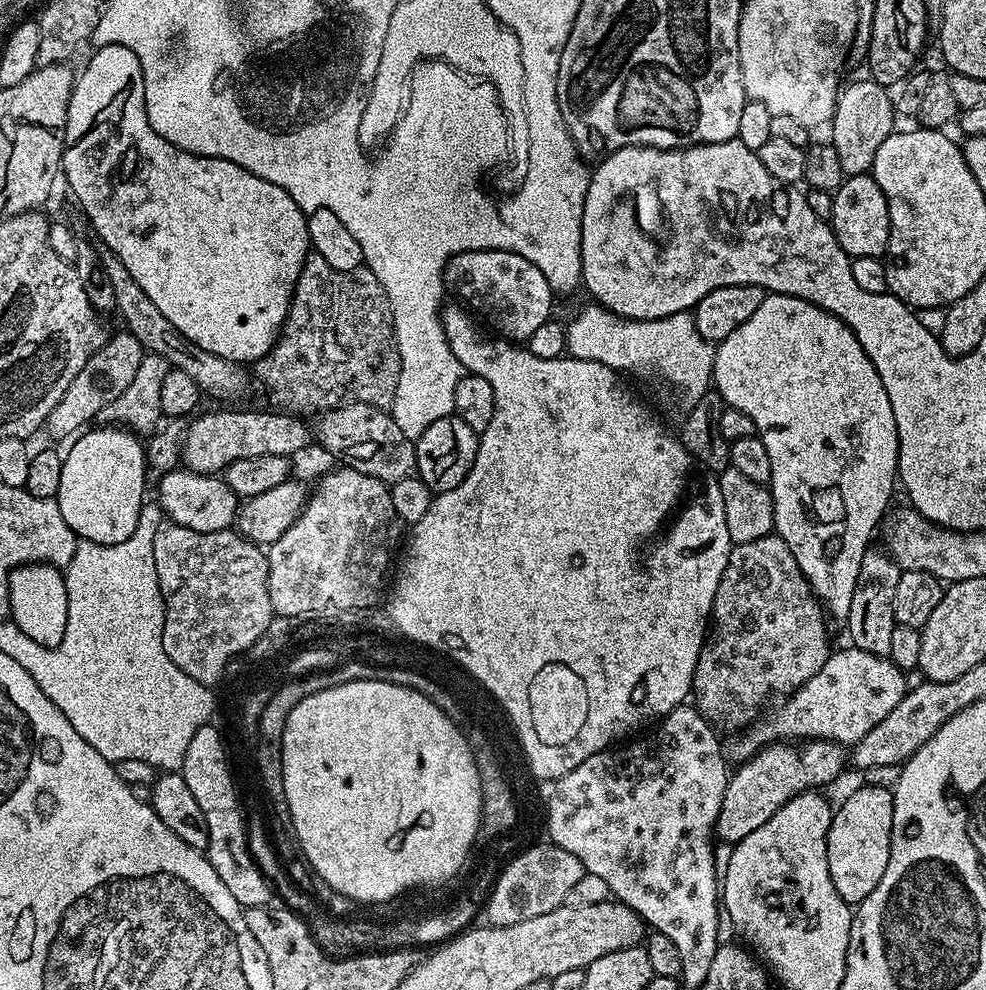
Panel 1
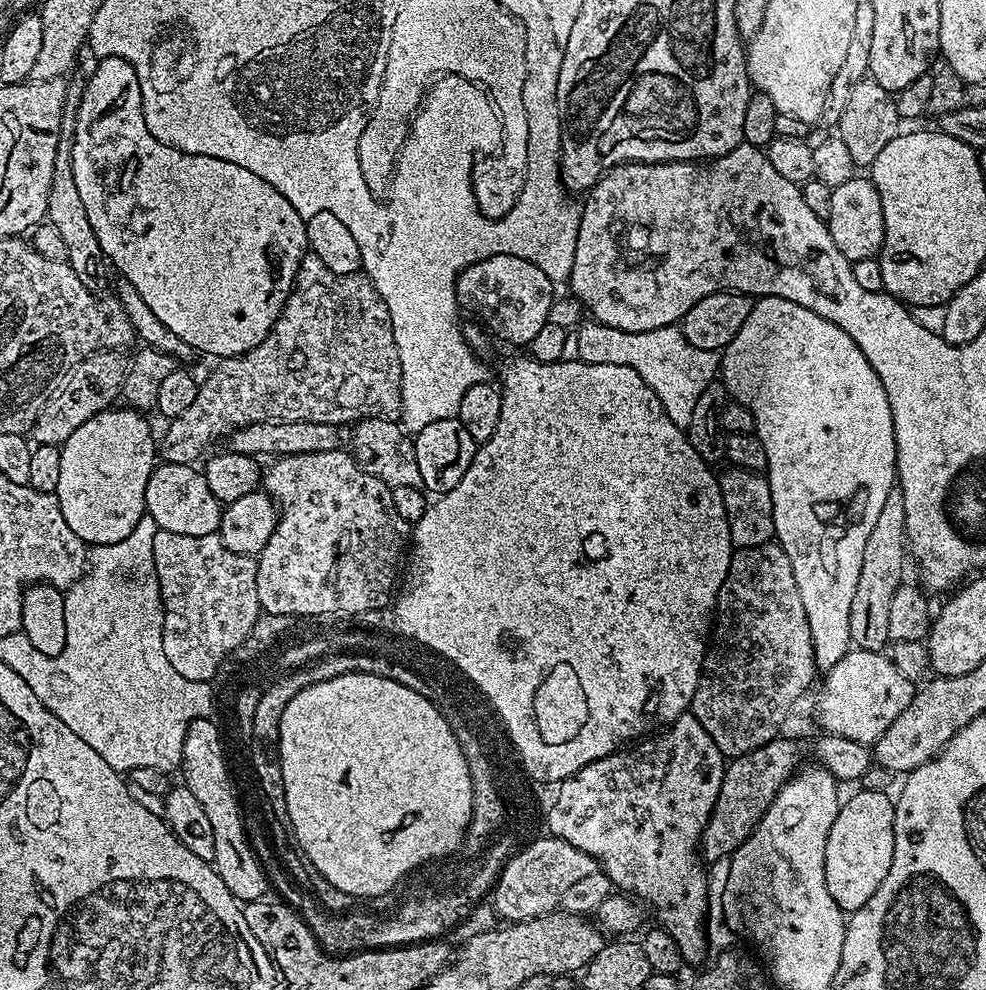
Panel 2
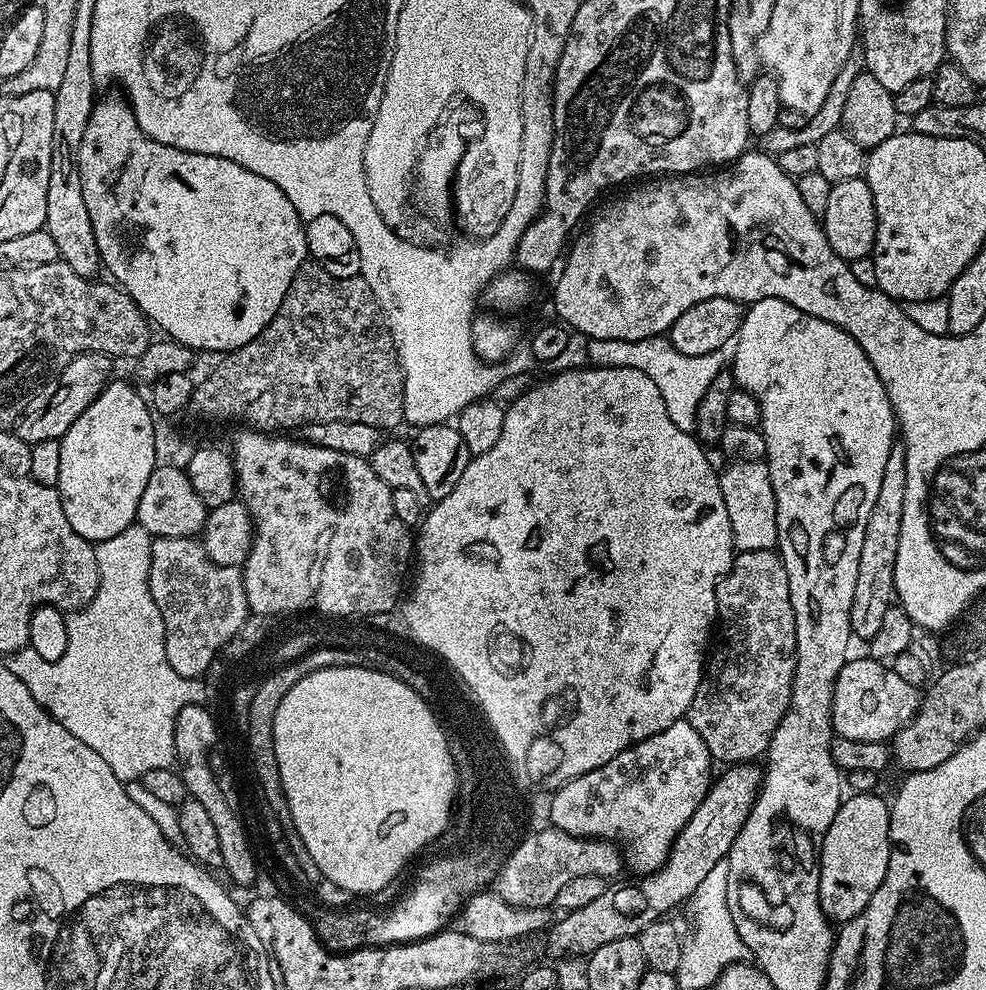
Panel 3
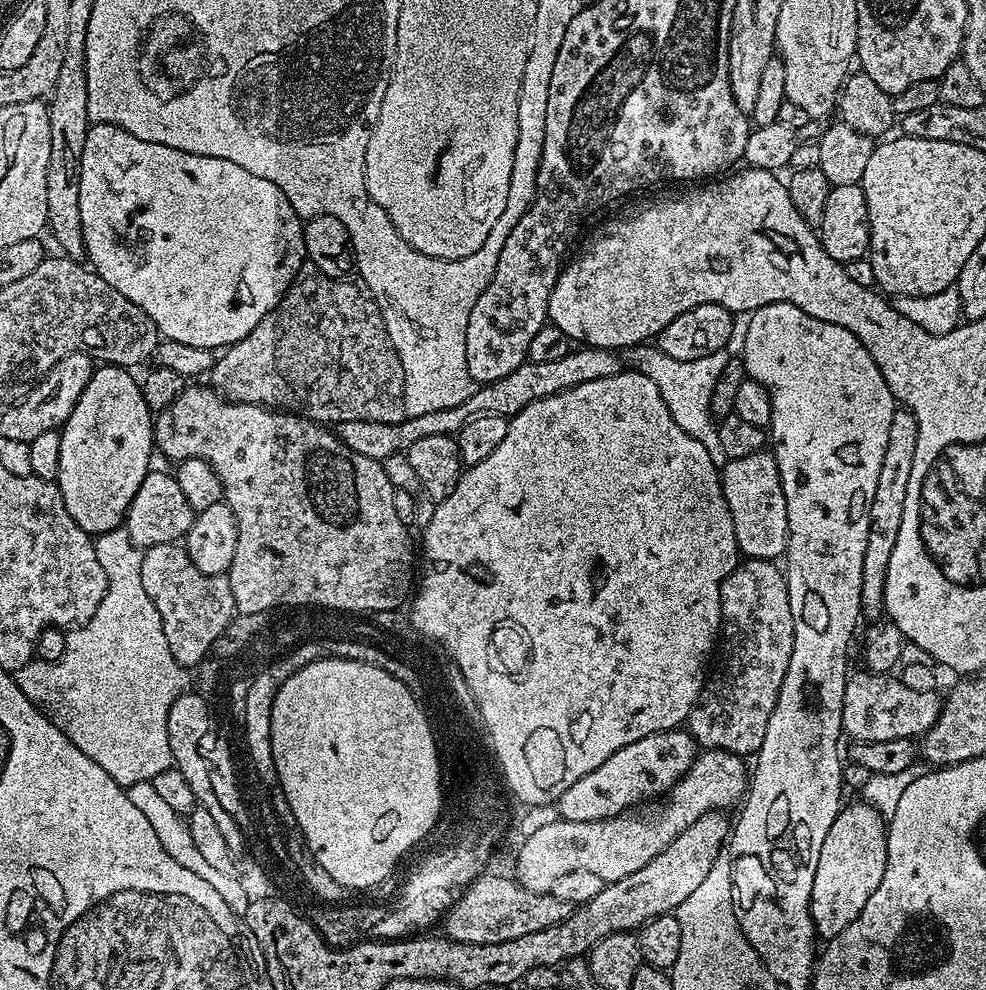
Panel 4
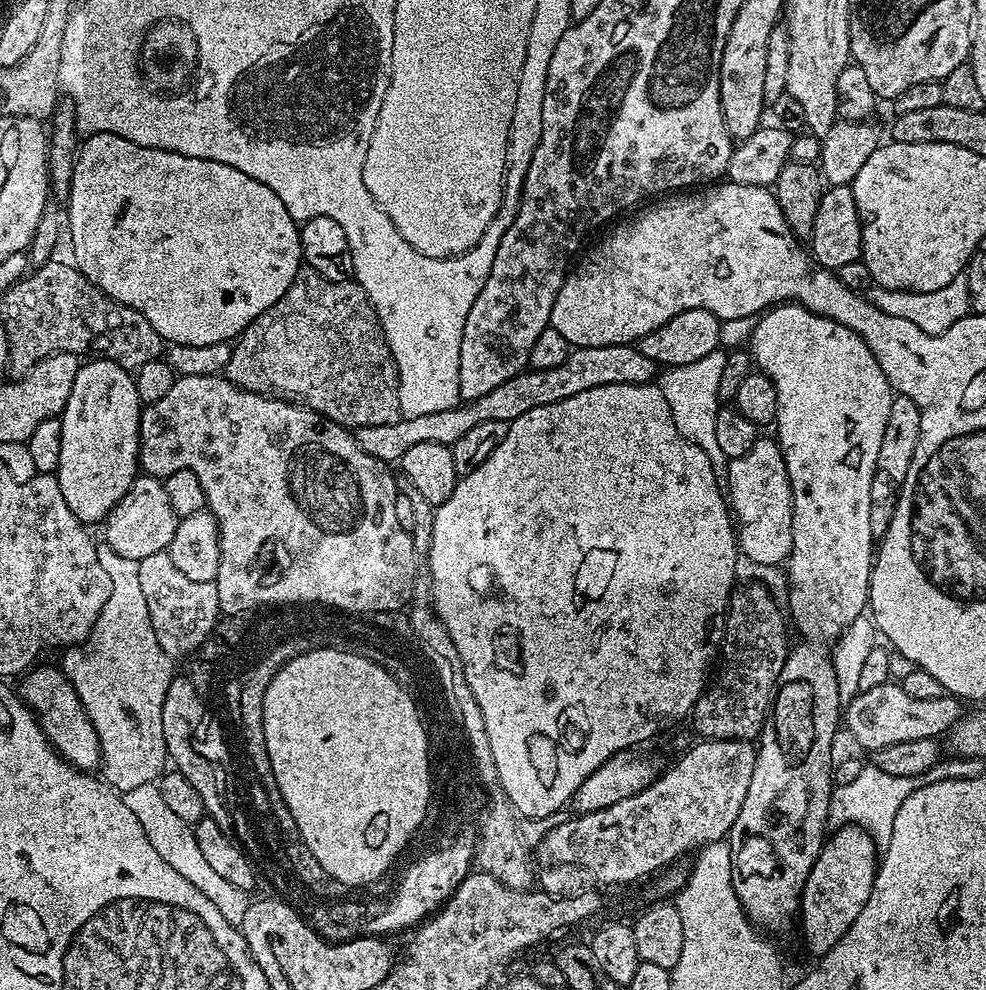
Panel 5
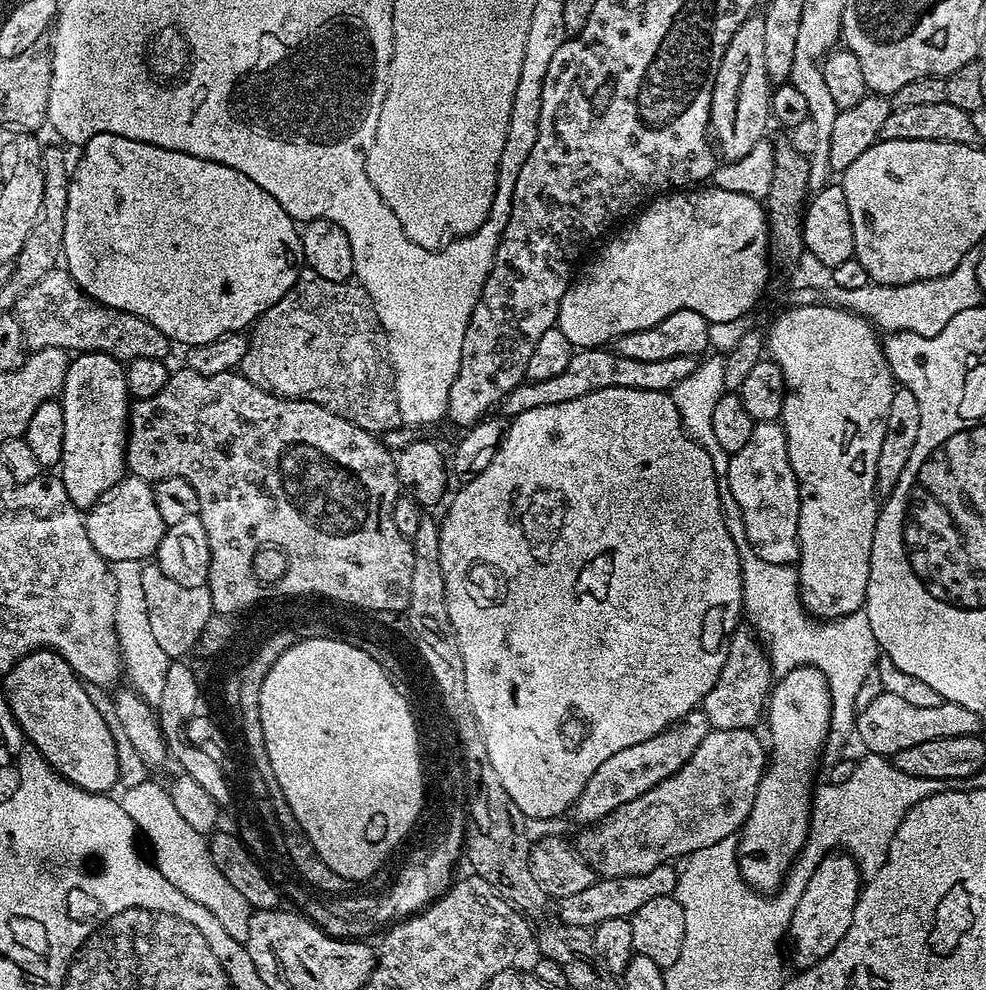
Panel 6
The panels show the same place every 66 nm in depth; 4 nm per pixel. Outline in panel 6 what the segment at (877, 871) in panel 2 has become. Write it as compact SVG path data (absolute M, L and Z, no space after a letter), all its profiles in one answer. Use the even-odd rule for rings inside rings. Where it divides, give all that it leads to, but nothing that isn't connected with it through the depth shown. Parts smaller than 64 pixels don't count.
M847 851L830 852L818 862L814 874L810 874L810 882L806 882L806 890L802 890L802 898L798 898L794 906L786 929L786 940L789 945L792 943L792 960L797 969L813 968L842 942L846 930L850 930L861 887L860 868Z

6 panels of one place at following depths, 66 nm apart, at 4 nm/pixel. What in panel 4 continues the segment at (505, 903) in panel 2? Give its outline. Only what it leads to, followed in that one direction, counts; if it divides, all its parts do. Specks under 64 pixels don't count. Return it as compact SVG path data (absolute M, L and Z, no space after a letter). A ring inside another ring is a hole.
M704 750L697 755L690 770L675 786L666 793L659 803L652 802L639 810L629 810L619 816L611 816L608 820L594 822L570 822L553 818L549 824L536 828L524 840L524 845L516 852L516 873L514 879L527 892L551 892L554 882L566 874L574 874L574 870L587 870L606 882L626 878L626 874L634 874L634 870L642 870L646 862L658 858L686 826L694 826L698 818L707 812L728 810L731 804L739 805L750 783L750 768L745 757L735 756L729 752L713 752Z

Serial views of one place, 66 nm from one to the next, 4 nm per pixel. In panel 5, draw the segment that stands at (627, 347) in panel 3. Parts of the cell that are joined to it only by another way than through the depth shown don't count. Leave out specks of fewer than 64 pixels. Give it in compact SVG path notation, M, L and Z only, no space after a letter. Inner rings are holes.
M717 350L706 354L706 358L698 358L698 362L686 362L686 366L665 367L658 376L658 387L670 406L670 414L674 414L674 426L678 426L687 440L694 442L694 446L708 455L714 466L714 478L722 486L728 483L728 459L726 454L722 454L716 440L714 425L722 406L718 382L722 379L722 369L726 367L727 357L727 351Z

